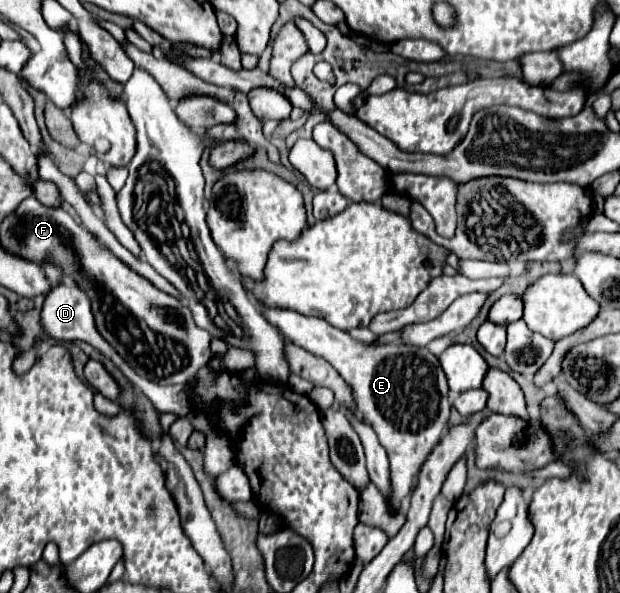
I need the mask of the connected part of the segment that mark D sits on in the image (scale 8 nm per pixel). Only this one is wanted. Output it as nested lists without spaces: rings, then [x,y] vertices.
[[[58,282],[56,286],[52,286],[52,290],[46,296],[44,308],[42,308],[42,326],[44,326],[46,334],[50,334],[58,342],[82,340],[82,342],[88,342],[90,346],[94,346],[96,350],[100,350],[104,356],[108,356],[112,360],[118,358],[118,354],[112,350],[112,346],[108,346],[108,342],[98,334],[96,324],[94,324],[94,314],[90,308],[90,300],[78,286],[68,286],[64,282]]]

